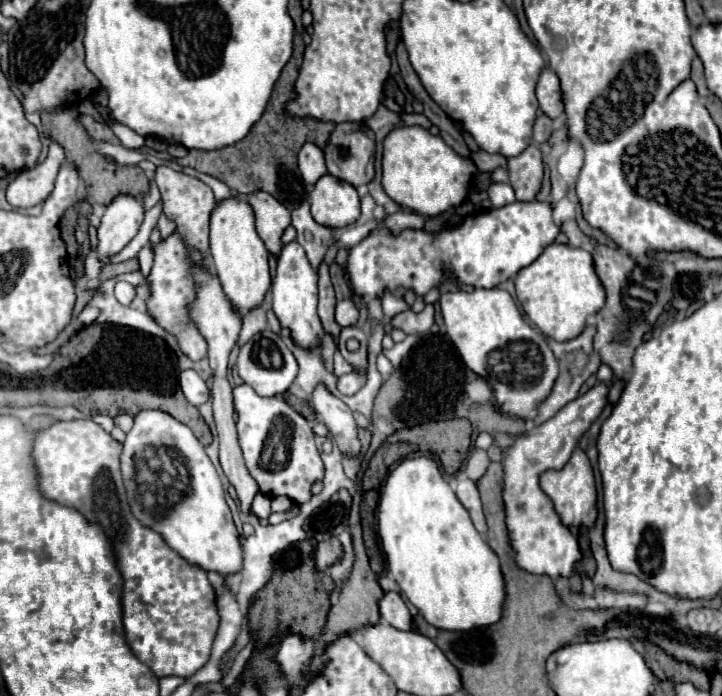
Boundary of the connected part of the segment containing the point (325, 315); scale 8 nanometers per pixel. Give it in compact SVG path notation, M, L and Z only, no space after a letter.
M324 262L318 268L318 316L322 320L324 330L334 338L338 338L342 328L334 320L334 306L336 306L336 298L334 298L330 274L328 274L328 264Z

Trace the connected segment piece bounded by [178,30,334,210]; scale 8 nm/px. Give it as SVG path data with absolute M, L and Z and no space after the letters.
M296 30L292 58L284 66L284 70L282 70L282 74L280 74L280 78L274 86L272 98L266 106L266 112L252 126L250 134L244 140L240 140L232 146L220 148L220 150L210 150L210 152L208 150L190 150L188 156L180 158L178 162L182 166L190 166L198 172L204 172L204 174L210 174L210 176L222 180L224 184L230 186L230 190L234 190L238 194L250 194L254 190L254 180L256 180L260 190L272 194L288 210L296 208L304 200L304 194L306 194L304 182L302 182L298 166L296 166L296 154L298 154L298 150L304 142L314 142L320 148L324 148L330 132L334 130L332 122L294 118L294 116L288 116L288 112L284 110L284 102L294 96L292 86L294 86L294 80L298 76L298 68L302 64L302 54L304 54L304 42L302 42L300 32Z

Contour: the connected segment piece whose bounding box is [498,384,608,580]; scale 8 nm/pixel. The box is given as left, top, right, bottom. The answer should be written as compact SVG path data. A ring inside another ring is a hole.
M596 384L584 396L578 396L576 400L566 404L552 420L540 424L538 428L526 428L522 434L514 436L514 442L510 446L502 448L504 480L498 496L504 506L504 522L516 564L530 574L550 576L552 580L560 576L570 578L576 574L576 568L582 560L578 538L554 510L552 500L542 490L540 478L548 470L562 470L566 466L580 436L590 428L590 424L606 406L606 394L608 388L604 384Z

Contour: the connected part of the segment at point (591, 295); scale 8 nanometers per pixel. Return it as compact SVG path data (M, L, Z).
M564 244L546 246L530 266L516 274L514 286L526 316L542 334L558 342L576 338L582 332L586 318L604 306L604 288L600 288L600 280L596 280L592 256L588 256L586 250Z

